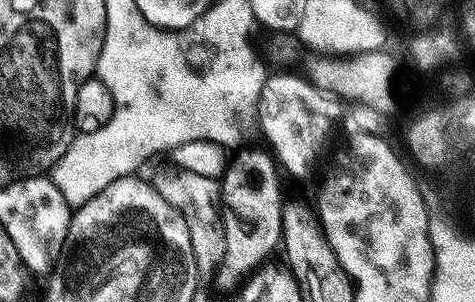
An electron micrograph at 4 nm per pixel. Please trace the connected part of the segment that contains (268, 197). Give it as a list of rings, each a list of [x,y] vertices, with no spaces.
[[[238,149],[232,155],[231,165],[225,170],[219,182],[221,205],[223,207],[221,211],[221,223],[225,225],[223,271],[225,270],[225,274],[229,278],[239,274],[242,274],[242,276],[251,274],[268,259],[265,257],[276,246],[278,249],[283,242],[283,235],[281,233],[281,208],[283,205],[283,197],[281,198],[281,178],[283,179],[283,174],[279,169],[279,163],[268,149],[265,149],[266,151],[245,149]]]

